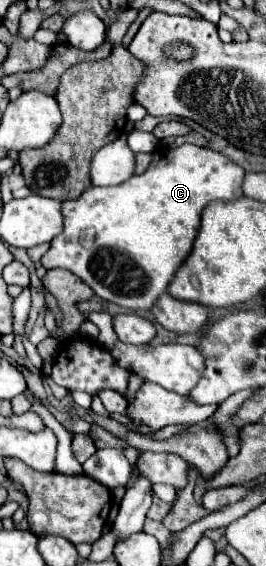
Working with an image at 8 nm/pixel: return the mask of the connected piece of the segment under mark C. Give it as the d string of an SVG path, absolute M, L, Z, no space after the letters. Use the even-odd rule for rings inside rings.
M194 144L158 148L152 152L152 162L144 174L132 176L118 186L86 188L80 198L62 204L64 230L52 240L50 250L42 256L42 266L46 270L66 268L74 272L106 302L120 304L128 310L150 310L158 296L168 288L182 260L190 254L204 206L212 200L240 198L242 180L244 168L210 148L200 148Z

